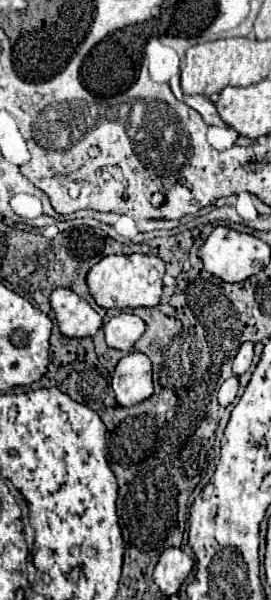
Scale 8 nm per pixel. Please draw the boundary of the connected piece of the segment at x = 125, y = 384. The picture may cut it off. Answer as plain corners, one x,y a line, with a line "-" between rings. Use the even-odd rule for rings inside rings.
133,351
125,355
113,373
113,391
117,403
123,407
137,405
153,395
153,379
151,379
151,361
147,355

